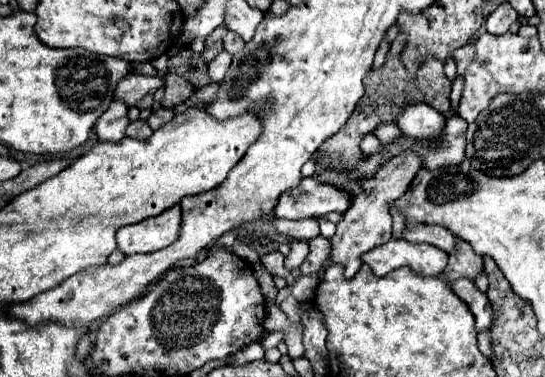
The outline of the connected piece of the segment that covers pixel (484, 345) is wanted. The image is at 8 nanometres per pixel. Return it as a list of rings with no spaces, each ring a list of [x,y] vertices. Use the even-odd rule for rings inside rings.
[[[483,331],[477,334],[478,348],[481,353],[488,359],[493,357],[493,351],[491,348],[491,337],[489,331]]]

